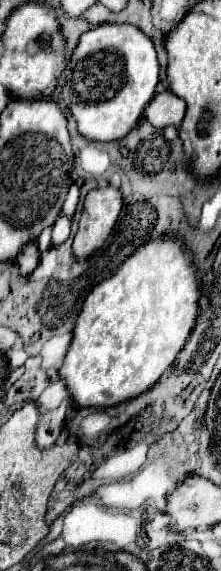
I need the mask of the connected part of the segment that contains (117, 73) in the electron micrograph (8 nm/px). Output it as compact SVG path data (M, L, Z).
M102 23L82 33L70 59L70 77L62 87L62 99L78 123L78 131L92 141L122 139L142 117L158 85L158 59L150 37L138 27Z

